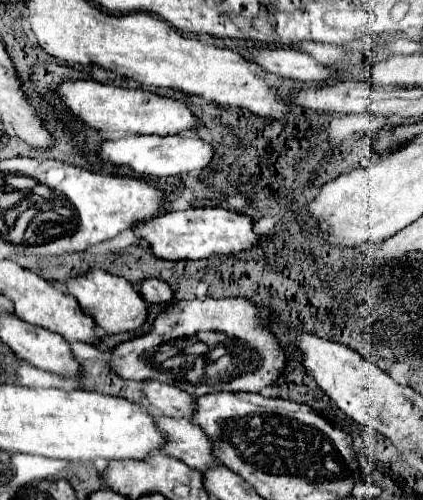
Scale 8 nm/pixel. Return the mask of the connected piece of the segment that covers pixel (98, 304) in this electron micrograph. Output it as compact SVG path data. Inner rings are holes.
M91 268L87 272L81 272L65 282L67 292L77 298L83 312L91 314L95 324L105 330L105 334L119 334L139 328L147 318L147 304L139 296L139 292L121 276L113 276L105 270Z

